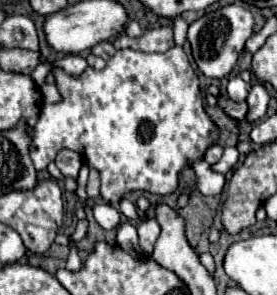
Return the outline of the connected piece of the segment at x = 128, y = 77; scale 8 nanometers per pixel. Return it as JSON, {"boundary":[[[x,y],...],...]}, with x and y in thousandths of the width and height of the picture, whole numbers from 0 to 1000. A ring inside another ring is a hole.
{"boundary":[[[632,156],[617,169],[603,169],[596,183],[523,183],[523,176],[487,176],[487,169],[422,169],[422,183],[386,210],[386,224],[350,244],[336,231],[314,231],[300,244],[300,258],[285,264],[264,264],[264,258],[242,258],[227,237],[191,237],[191,258],[199,258],[199,278],[206,278],[206,298],[227,325],[227,346],[213,353],[184,353],[184,359],[155,359],[148,366],[148,393],[141,393],[141,414],[119,427],[112,441],[112,542],[126,556],[134,576],[162,576],[170,556],[199,536],[199,522],[220,508],[220,502],[249,502],[249,508],[271,508],[285,515],[314,556],[329,569],[350,569],[357,590],[365,590],[365,671],[394,692],[422,692],[444,658],[458,651],[480,651],[480,644],[531,644],[531,651],[552,651],[552,658],[610,658],[639,637],[639,590],[675,563],[675,556],[697,556],[711,549],[718,536],[733,536],[740,508],[783,481],[783,427],[776,414],[747,393],[747,380],[733,373],[733,319],[726,319],[726,298],[718,298],[718,278],[711,278],[711,251],[697,244],[661,163]]]}

